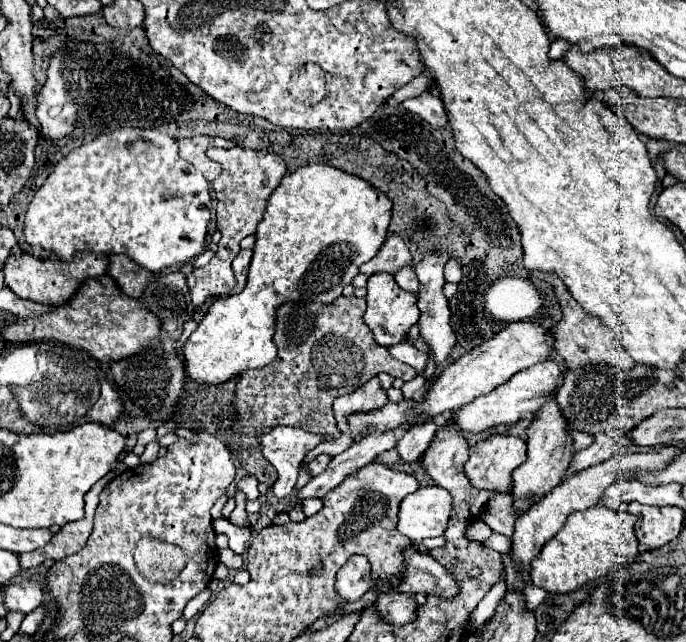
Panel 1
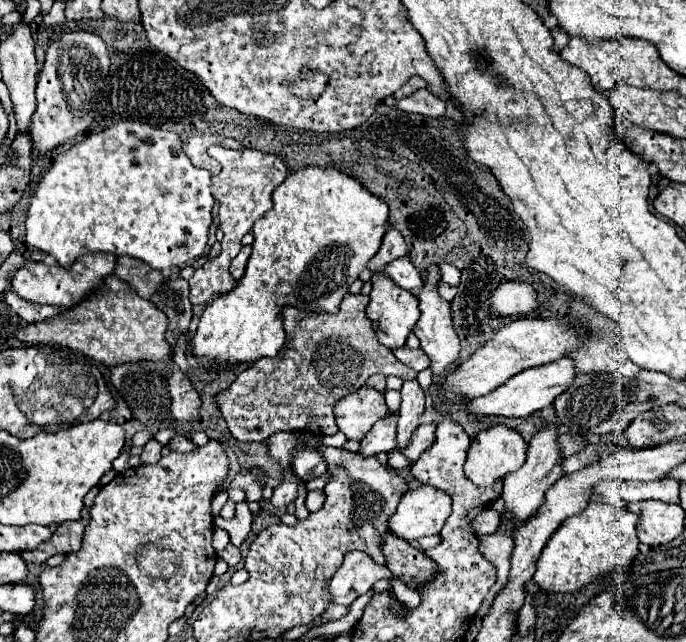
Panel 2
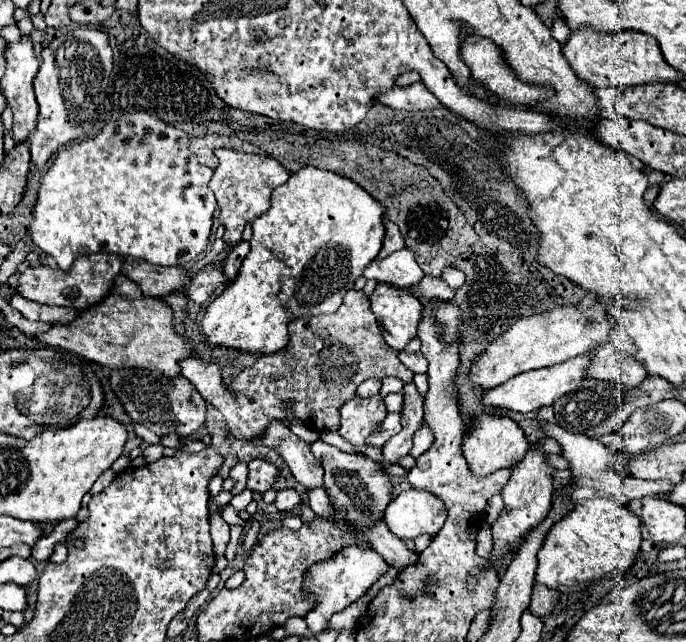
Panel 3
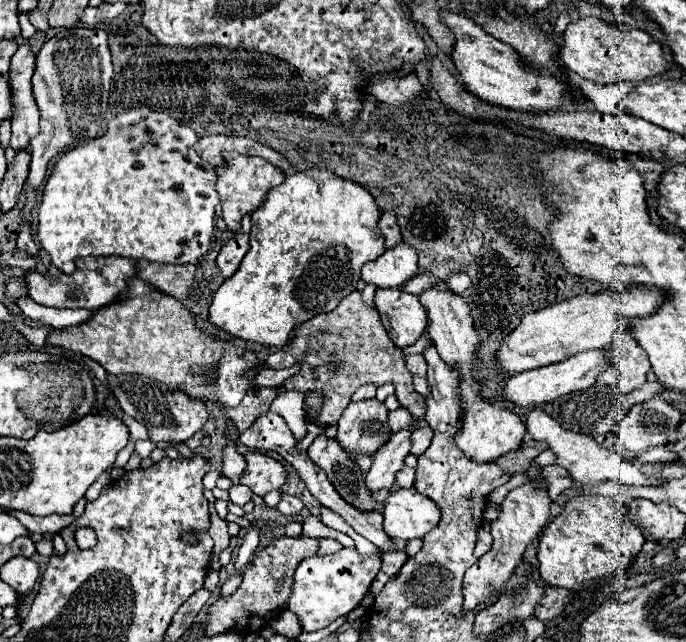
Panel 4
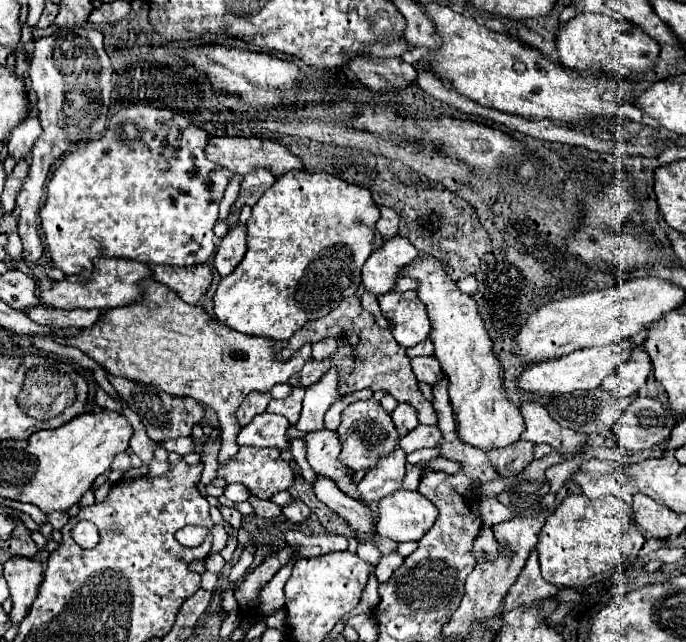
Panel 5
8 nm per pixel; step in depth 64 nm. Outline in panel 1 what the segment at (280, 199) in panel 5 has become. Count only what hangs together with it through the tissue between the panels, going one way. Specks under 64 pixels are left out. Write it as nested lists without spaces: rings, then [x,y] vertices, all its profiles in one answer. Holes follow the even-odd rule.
[[[308,164],[286,174],[272,192],[264,218],[256,228],[254,256],[248,268],[248,280],[242,292],[222,296],[208,306],[198,328],[184,344],[184,366],[190,378],[206,384],[220,384],[250,368],[262,368],[276,358],[276,310],[288,300],[320,302],[330,306],[358,274],[360,264],[368,262],[380,250],[388,226],[392,204],[388,196],[376,192],[368,182],[324,164]]]

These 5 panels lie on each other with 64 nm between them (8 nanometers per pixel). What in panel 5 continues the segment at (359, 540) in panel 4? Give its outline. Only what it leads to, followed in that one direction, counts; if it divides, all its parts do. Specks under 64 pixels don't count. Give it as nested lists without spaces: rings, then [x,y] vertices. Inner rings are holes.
[[[362,542],[362,544],[358,546],[358,556],[360,556],[364,562],[370,562],[370,564],[378,564],[378,560],[380,560],[378,548],[376,548],[374,544],[370,544],[370,542]]]

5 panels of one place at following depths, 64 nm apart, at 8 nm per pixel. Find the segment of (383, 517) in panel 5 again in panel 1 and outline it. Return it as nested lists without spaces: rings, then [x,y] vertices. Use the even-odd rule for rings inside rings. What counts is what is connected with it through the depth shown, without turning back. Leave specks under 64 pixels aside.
[[[422,486],[400,502],[398,532],[414,542],[442,536],[452,512],[452,496],[440,486]]]

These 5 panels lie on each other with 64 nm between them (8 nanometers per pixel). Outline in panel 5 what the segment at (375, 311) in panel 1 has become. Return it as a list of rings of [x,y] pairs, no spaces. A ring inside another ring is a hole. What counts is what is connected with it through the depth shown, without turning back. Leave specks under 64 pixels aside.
[[[414,290],[386,292],[384,296],[378,296],[378,304],[382,314],[390,320],[394,338],[404,348],[412,348],[430,336],[432,324],[428,312]]]

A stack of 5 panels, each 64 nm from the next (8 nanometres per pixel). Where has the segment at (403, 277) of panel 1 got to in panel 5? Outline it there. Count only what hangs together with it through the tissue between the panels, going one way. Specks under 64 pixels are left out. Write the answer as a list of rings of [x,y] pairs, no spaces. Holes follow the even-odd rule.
[[[400,234],[382,242],[380,248],[372,252],[362,268],[362,284],[374,294],[382,296],[392,290],[396,278],[400,276],[400,268],[416,258],[418,250]]]

